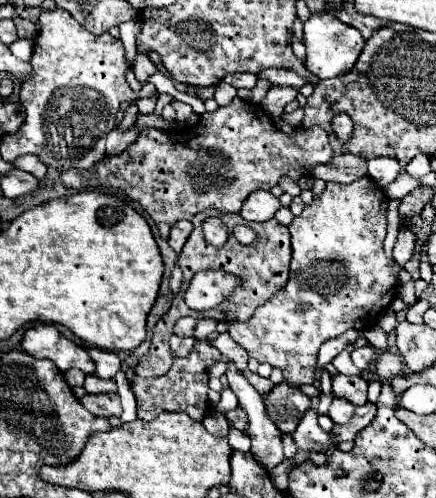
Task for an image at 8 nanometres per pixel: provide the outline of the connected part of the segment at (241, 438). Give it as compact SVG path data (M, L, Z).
M230 426L228 433L228 443L234 450L248 452L251 448L250 438L243 431Z

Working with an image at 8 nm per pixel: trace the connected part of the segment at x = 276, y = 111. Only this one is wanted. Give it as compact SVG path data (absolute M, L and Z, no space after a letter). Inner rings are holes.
M272 86L266 94L266 98L262 100L262 108L266 110L266 114L272 120L278 120L280 114L284 112L284 106L288 102L292 102L296 98L296 94L298 94L298 90L290 88L290 86Z

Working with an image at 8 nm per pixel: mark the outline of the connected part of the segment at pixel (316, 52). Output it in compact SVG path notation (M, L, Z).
M312 14L304 24L304 46L306 46L306 68L318 78L334 78L350 72L364 48L364 38L352 26L346 26L332 14Z

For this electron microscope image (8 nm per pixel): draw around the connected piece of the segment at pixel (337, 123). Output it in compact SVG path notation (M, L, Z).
M336 114L332 120L334 132L342 142L348 142L348 138L352 136L352 120L346 114Z

